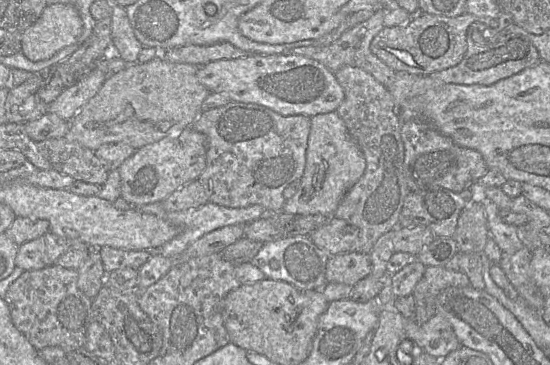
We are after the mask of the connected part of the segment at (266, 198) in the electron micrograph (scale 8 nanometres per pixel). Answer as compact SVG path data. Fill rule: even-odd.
M230 101L228 104L221 107L202 111L191 127L197 132L203 134L207 141L206 166L197 180L204 187L209 202L228 208L244 208L251 205L261 205L265 209L264 215L282 212L284 203L286 201L283 196L284 189L293 181L300 180L304 173L308 137L311 129L310 117L306 115L283 116L267 107L263 107L258 104Z

